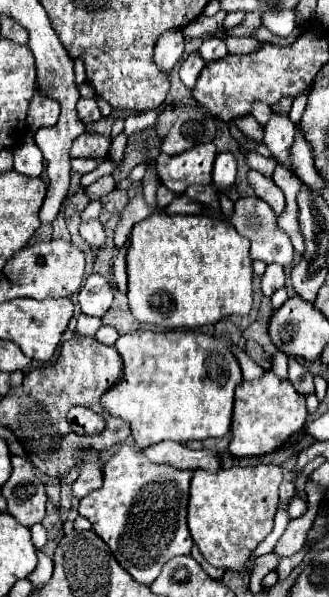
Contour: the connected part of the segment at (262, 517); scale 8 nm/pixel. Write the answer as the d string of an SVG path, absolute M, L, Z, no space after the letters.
M234 465L214 473L202 469L194 471L188 499L188 529L210 565L234 569L240 573L248 569L250 553L272 531L280 483L282 469L276 465Z

